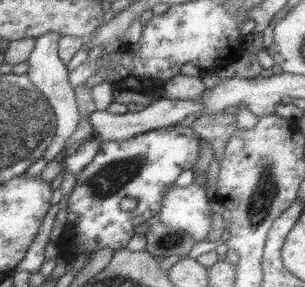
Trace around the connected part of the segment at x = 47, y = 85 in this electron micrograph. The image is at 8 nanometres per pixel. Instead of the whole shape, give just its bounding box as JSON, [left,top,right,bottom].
[26,32,81,164]

